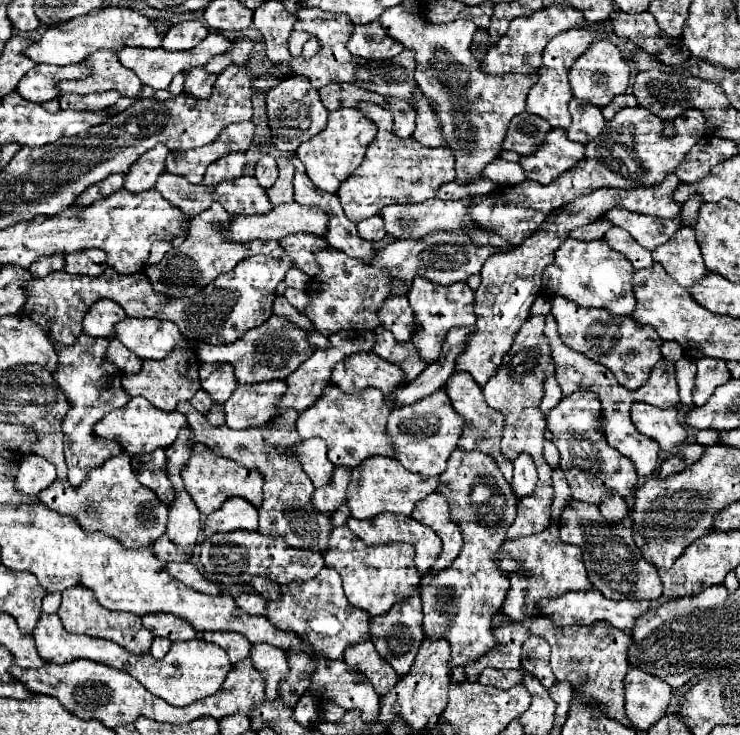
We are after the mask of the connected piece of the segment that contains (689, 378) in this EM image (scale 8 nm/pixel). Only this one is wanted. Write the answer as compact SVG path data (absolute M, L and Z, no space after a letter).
M681 357L677 363L677 385L679 385L679 395L681 395L681 405L693 407L691 401L691 389L693 389L693 379L695 379L695 361L689 357Z

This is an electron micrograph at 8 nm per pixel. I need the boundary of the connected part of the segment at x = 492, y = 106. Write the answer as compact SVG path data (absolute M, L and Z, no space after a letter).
M401 5L387 9L381 17L387 35L415 51L417 73L415 83L433 107L437 121L441 123L443 139L455 155L457 181L467 185L475 181L485 165L499 157L503 149L503 139L509 121L525 111L525 99L529 89L537 83L537 73L531 75L505 75L493 77L481 71L481 65L471 55L469 45L475 35L475 25L471 21L451 21L451 23L429 23L407 13Z

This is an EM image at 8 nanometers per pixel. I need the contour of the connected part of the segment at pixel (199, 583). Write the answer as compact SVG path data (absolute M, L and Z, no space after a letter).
M167 563L167 571L171 577L177 581L185 583L187 587L199 591L199 593L209 593L209 595L219 595L221 589L215 583L205 583L205 577L199 573L199 569L193 563Z

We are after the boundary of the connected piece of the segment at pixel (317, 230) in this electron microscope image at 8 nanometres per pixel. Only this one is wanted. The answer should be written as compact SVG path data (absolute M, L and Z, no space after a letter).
M287 203L287 205L279 205L275 207L271 213L267 215L251 215L251 217L233 217L229 229L225 231L225 237L229 237L231 241L253 241L253 239L261 239L261 241L269 241L269 239L283 239L291 233L311 233L315 237L325 237L327 229L329 229L329 217L331 213L319 209L319 207L305 207L299 203Z

